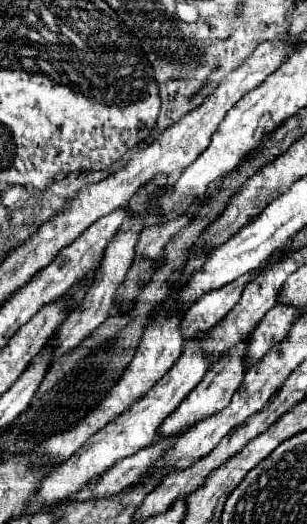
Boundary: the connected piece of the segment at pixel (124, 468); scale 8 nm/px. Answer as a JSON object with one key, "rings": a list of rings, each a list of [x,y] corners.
{"rings":[[[161,437],[153,445],[137,451],[131,457],[125,457],[123,461],[117,461],[109,471],[105,471],[95,487],[91,489],[91,499],[101,499],[101,497],[111,497],[115,493],[121,493],[121,489],[127,489],[137,481],[141,473],[147,471],[149,465],[153,465],[157,459],[163,457],[165,449],[171,447],[171,441],[177,437]]]}

